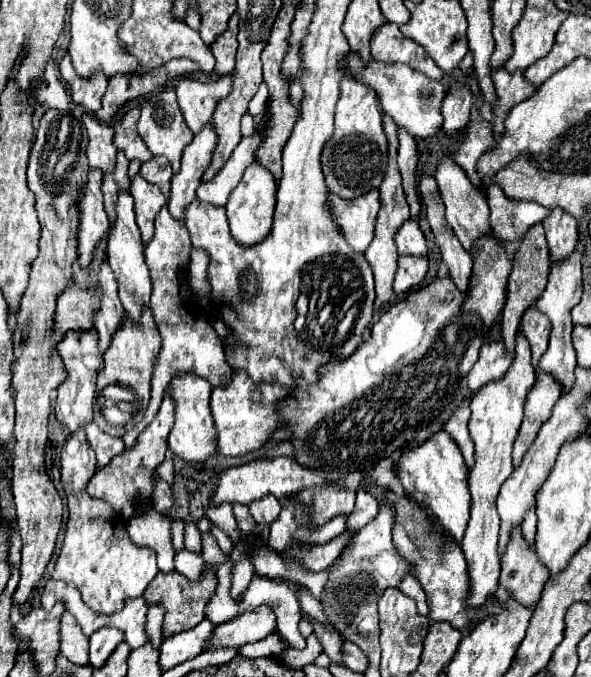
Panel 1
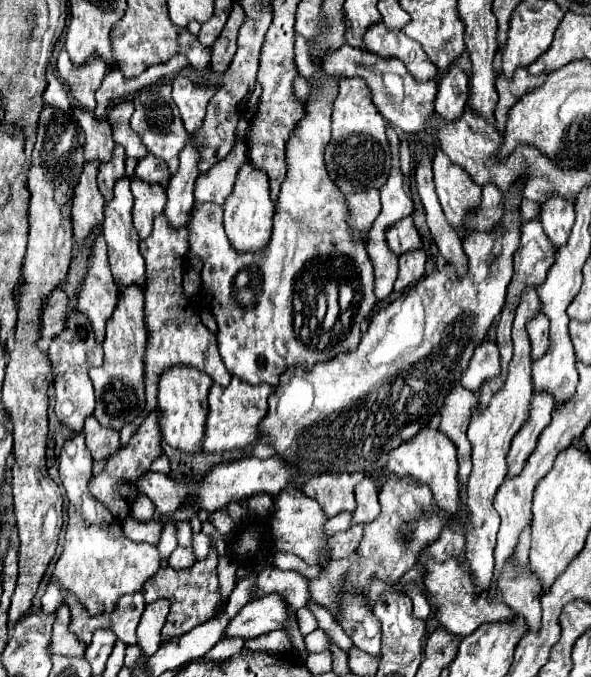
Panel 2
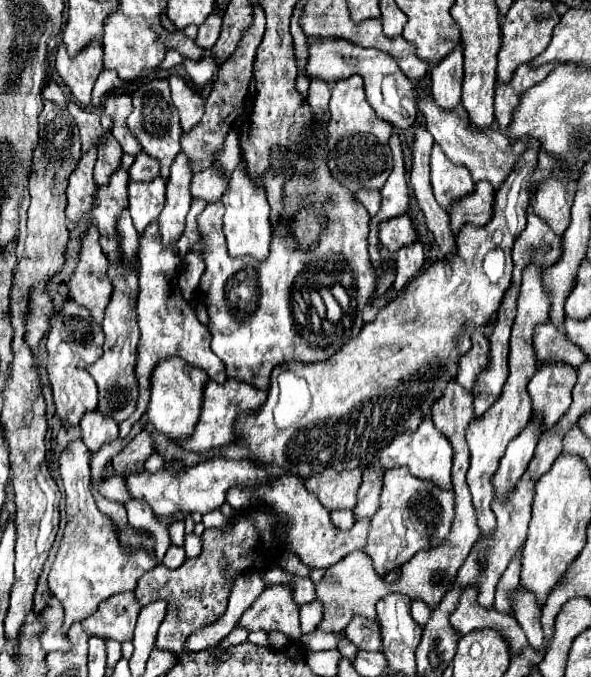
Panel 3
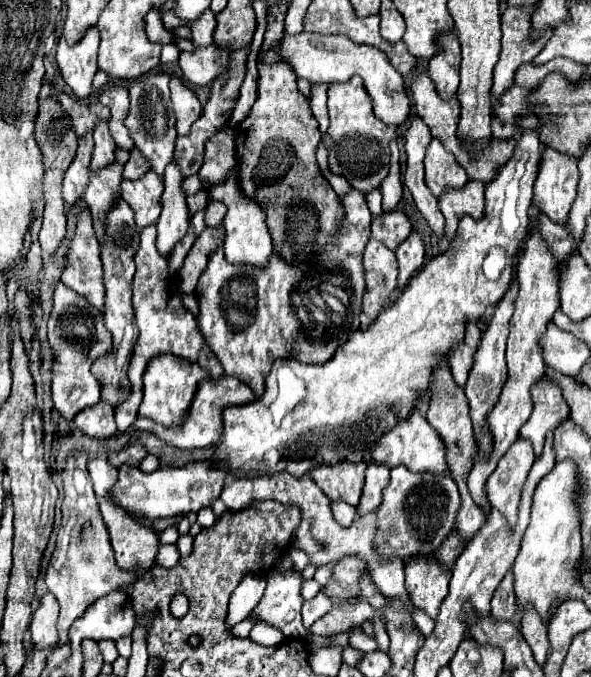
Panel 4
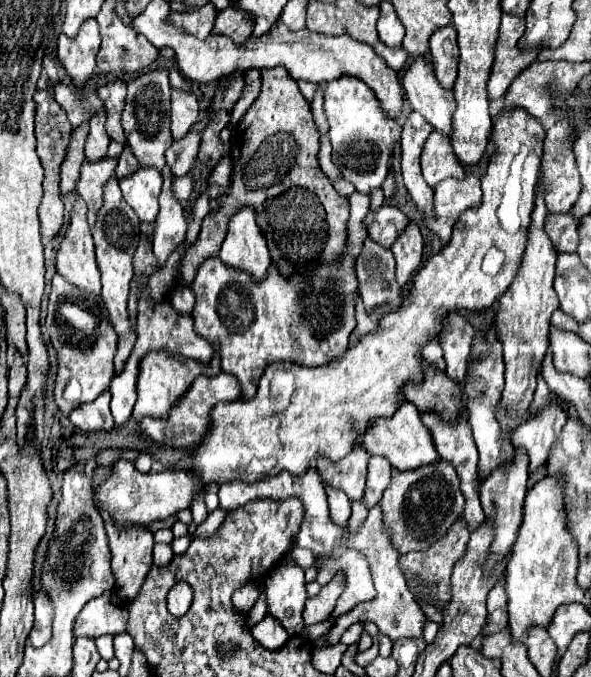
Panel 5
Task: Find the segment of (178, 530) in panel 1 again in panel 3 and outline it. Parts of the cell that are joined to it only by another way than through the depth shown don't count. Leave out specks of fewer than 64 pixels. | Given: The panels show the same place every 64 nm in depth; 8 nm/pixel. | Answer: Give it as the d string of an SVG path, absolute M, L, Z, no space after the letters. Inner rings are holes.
M130 500L125 504L128 522L136 529L152 533L155 539L155 554L162 563L168 548L171 546L168 527L164 526L153 514L144 500Z

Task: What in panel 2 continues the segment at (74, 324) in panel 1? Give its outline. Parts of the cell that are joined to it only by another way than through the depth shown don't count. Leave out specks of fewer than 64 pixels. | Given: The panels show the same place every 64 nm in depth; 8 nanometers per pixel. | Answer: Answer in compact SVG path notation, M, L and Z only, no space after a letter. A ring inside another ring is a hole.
M56 288L54 292L50 292L44 300L42 306L42 314L40 314L40 338L54 338L56 334L60 334L64 328L64 320L68 314L68 298L66 294Z

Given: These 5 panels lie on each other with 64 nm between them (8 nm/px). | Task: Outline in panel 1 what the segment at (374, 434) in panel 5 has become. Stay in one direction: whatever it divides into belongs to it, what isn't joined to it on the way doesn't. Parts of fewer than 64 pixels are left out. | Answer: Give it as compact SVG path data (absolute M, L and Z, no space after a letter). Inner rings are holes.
M442 430L426 438L414 448L402 450L396 462L398 478L406 492L414 494L414 500L426 504L438 522L448 530L448 534L460 544L470 512L470 492L468 492L468 470L456 442Z

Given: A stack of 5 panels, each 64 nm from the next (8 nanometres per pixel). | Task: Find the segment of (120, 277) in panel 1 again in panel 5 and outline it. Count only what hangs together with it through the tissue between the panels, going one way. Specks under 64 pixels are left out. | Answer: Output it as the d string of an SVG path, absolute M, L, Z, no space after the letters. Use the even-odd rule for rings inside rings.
M110 156L100 158L98 162L84 160L84 164L82 164L80 178L76 182L76 192L88 204L88 222L90 224L94 224L94 220L96 220L96 212L102 206L102 186L108 178L114 176L114 168L116 168L116 160Z

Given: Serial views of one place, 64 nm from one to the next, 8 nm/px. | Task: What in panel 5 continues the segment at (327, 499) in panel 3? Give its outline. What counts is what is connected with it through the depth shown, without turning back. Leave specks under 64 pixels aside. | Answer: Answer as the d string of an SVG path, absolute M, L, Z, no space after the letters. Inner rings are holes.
M354 446L354 450L344 456L338 462L330 462L330 458L318 456L314 460L314 466L324 482L328 482L334 488L340 488L346 492L350 500L360 500L366 486L366 464L368 464L368 450L364 446Z

